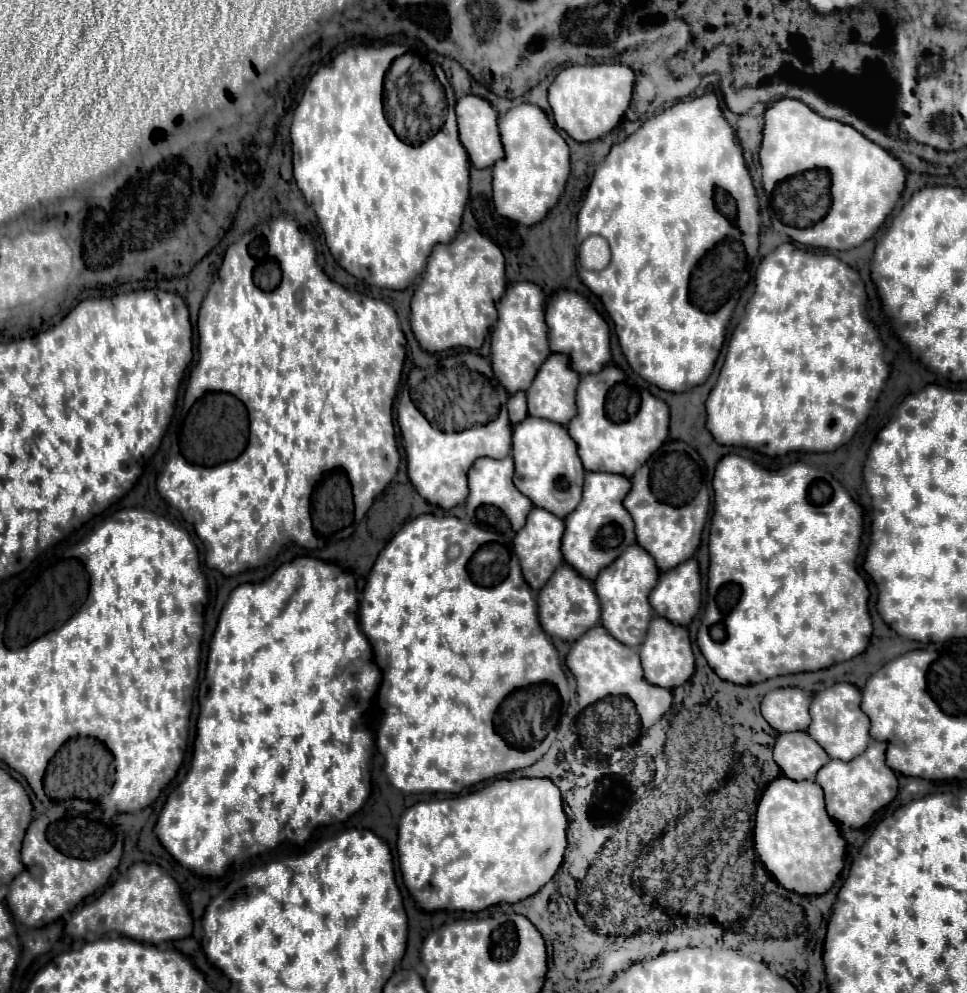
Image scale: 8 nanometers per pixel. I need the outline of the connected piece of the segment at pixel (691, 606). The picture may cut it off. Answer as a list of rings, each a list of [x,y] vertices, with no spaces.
[[[696,558],[662,572],[658,584],[650,592],[650,604],[656,614],[682,626],[688,626],[696,616],[702,602],[700,598],[702,586]]]

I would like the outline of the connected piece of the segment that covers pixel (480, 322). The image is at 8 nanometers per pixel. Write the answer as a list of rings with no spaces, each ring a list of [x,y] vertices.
[[[478,230],[458,232],[458,236],[448,242],[432,248],[432,254],[428,258],[428,266],[420,276],[418,288],[410,302],[410,326],[420,342],[420,346],[428,352],[440,352],[454,346],[466,346],[472,350],[478,350],[490,330],[490,326],[496,322],[498,312],[496,304],[502,298],[506,290],[506,268],[504,268],[504,254],[502,250],[486,236],[482,236]]]

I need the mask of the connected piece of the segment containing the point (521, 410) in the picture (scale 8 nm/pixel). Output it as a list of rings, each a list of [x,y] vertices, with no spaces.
[[[516,392],[508,400],[508,412],[510,412],[510,422],[518,424],[528,416],[528,404],[526,404],[526,392]]]

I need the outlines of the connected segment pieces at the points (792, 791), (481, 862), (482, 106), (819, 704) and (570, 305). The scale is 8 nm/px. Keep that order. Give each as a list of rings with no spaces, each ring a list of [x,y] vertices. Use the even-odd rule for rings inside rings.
[[[778,776],[762,794],[756,810],[754,848],[766,870],[786,888],[798,894],[824,894],[844,868],[846,840],[838,824],[828,816],[824,792],[812,780],[796,782]]]
[[[516,778],[516,780],[494,780],[492,784],[470,792],[466,796],[458,796],[458,798],[444,798],[444,800],[432,800],[432,802],[418,802],[412,808],[408,808],[402,818],[400,818],[400,826],[398,826],[398,858],[400,858],[400,870],[404,876],[404,884],[410,890],[410,894],[416,898],[418,906],[422,910],[466,910],[466,912],[478,912],[484,910],[488,906],[494,904],[514,904],[520,902],[532,894],[536,894],[558,870],[558,866],[562,864],[562,856],[566,850],[566,830],[568,830],[568,816],[564,812],[562,806],[562,794],[560,788],[550,780],[550,778]],[[440,870],[450,870],[450,880],[454,882],[444,882],[438,872]]]
[[[466,94],[458,100],[456,104],[456,116],[458,116],[458,128],[460,128],[460,140],[470,156],[470,162],[476,168],[490,168],[496,160],[504,158],[504,148],[500,142],[500,132],[498,132],[498,112],[496,108],[484,100],[482,96]]]
[[[838,682],[818,694],[812,696],[810,706],[812,724],[808,726],[808,734],[830,754],[830,758],[852,760],[860,756],[870,742],[870,718],[860,710],[860,690],[850,682]]]
[[[560,288],[548,302],[546,324],[552,352],[568,352],[572,368],[580,374],[600,372],[610,360],[610,328],[604,316],[590,304],[590,300],[574,290]]]

